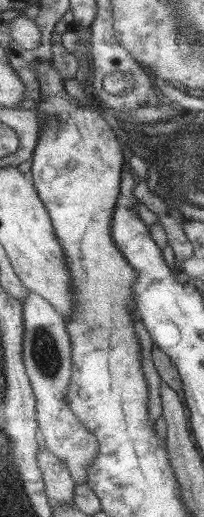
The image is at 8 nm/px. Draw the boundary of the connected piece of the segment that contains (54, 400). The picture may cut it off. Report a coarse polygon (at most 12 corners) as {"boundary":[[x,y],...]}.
{"boundary":[[26,290],[20,354],[38,436],[86,483],[97,442],[64,402],[63,317]]}

